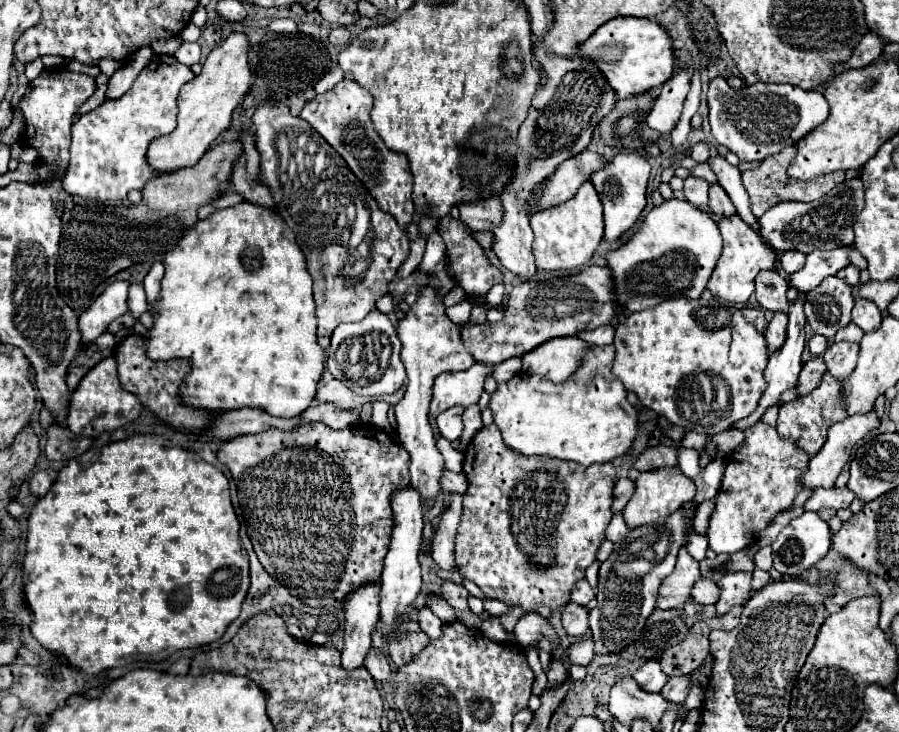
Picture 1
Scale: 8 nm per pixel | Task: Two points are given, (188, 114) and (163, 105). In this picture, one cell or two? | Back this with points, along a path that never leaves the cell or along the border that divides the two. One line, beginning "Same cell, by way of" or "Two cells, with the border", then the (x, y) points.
Two cells, with the border (160, 173), (149, 164), (149, 146), (153, 143), (153, 140), (170, 134), (170, 131), (176, 128), (179, 92), (196, 75)

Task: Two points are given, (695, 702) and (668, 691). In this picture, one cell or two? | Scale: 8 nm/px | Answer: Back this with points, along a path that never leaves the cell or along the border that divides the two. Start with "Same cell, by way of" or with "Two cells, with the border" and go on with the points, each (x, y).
Two cells, with the border (682, 703), (686, 700), (686, 695), (690, 692), (690, 687), (694, 684), (694, 681), (696, 680)

